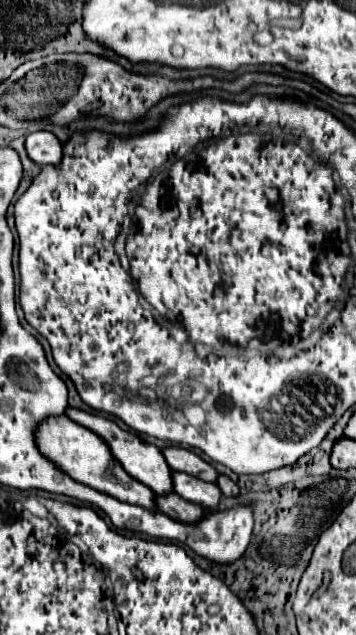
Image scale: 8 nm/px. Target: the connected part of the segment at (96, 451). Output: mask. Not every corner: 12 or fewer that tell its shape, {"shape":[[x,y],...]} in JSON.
{"shape":[[69,417],[35,429],[41,455],[83,485],[155,509],[93,431]]}

